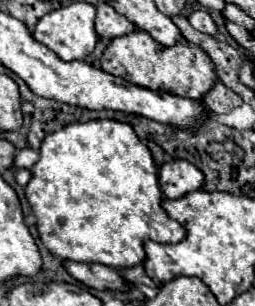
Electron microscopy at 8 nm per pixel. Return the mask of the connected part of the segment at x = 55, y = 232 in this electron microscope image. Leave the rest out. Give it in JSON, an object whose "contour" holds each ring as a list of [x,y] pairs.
{"contour":[[[91,120],[91,122],[75,122],[75,124],[67,124],[57,132],[51,132],[43,138],[41,148],[39,148],[39,160],[33,164],[31,168],[33,178],[29,180],[27,188],[25,188],[25,196],[33,208],[33,216],[37,218],[37,232],[39,238],[43,242],[43,246],[53,254],[59,256],[61,260],[73,260],[73,262],[97,262],[97,264],[105,264],[111,268],[129,268],[135,264],[141,264],[145,260],[145,250],[143,250],[143,242],[145,240],[155,240],[155,242],[163,242],[163,244],[175,244],[179,240],[183,240],[185,236],[185,228],[177,222],[171,220],[165,210],[161,208],[161,200],[163,194],[159,190],[157,184],[157,166],[151,158],[151,152],[147,150],[145,144],[139,142],[137,134],[133,132],[133,128],[129,124],[117,122],[117,120]]]}

